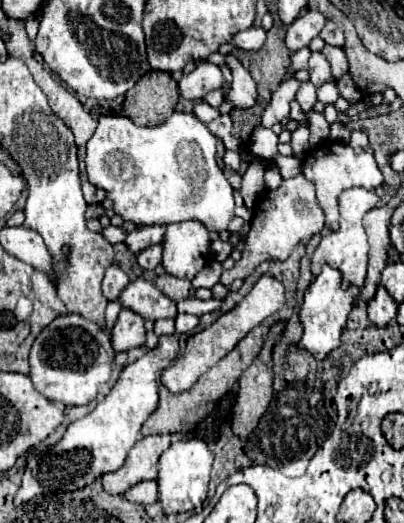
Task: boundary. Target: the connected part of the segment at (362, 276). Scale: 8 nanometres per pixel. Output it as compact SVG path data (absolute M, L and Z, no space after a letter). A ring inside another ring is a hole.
M348 188L340 194L338 204L340 204L340 230L326 234L318 244L314 256L322 256L322 264L336 266L342 272L342 288L347 288L348 284L356 284L358 288L362 288L366 280L366 266L368 266L368 242L366 242L362 218L366 212L370 212L380 204L380 196L374 190Z

